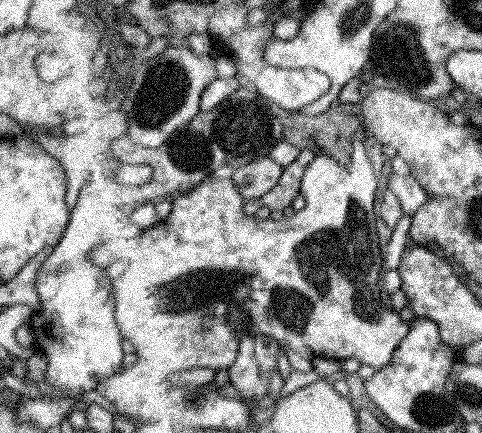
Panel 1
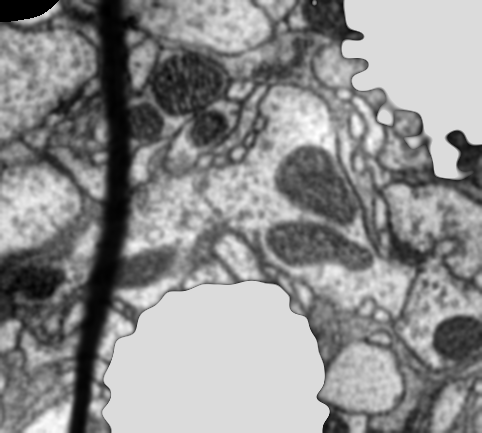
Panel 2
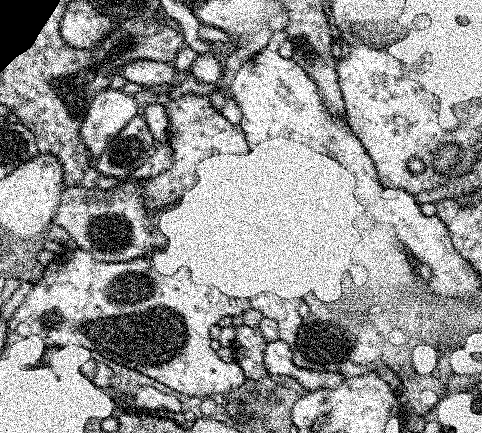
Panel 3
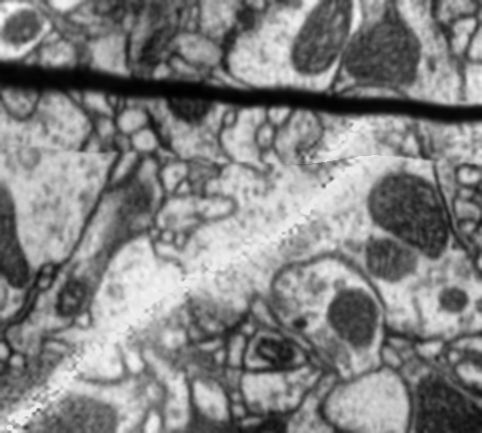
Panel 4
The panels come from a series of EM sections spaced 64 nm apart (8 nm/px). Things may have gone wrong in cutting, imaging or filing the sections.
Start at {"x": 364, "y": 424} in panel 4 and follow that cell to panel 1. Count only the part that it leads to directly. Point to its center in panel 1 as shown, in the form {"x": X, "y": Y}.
{"x": 314, "y": 420}

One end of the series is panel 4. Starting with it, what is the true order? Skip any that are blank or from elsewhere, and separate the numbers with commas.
4, 3, 1, 2

